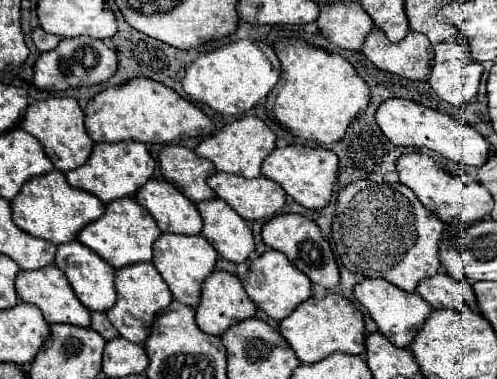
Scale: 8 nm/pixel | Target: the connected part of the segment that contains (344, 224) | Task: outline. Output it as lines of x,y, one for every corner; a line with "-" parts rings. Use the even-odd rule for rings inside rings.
359,180
347,184
337,194
337,212
333,218
333,240
347,270
371,278
383,278
401,290
415,292
423,278
439,272
439,242
445,224
431,214
403,184
377,184

